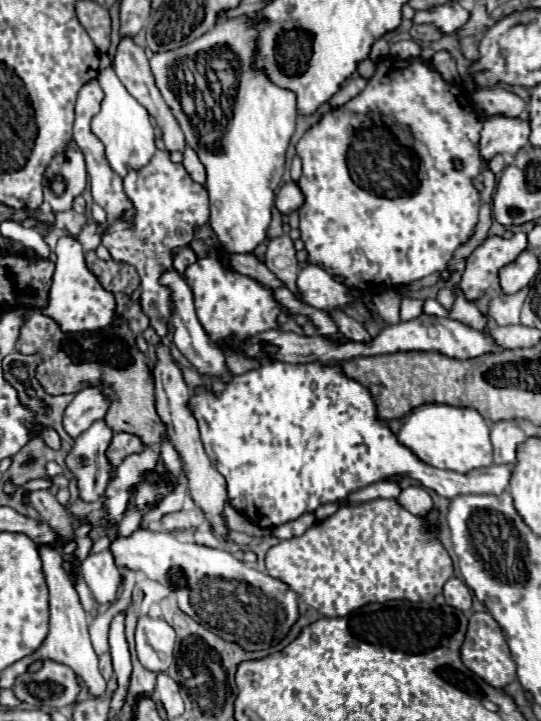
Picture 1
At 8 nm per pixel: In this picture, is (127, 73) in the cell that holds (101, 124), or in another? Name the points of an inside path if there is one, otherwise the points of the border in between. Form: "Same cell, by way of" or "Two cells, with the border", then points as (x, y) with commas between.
Two cells, with the border (112, 65), (118, 79), (126, 87), (128, 93), (148, 110), (151, 117)

